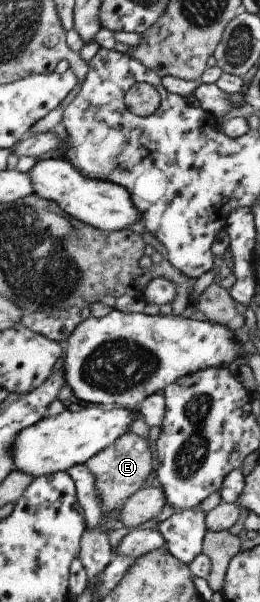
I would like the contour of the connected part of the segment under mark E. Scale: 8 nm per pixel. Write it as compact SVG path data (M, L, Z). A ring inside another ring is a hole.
M126 432L120 436L114 444L109 445L102 452L97 453L86 465L90 471L96 476L97 488L103 497L104 504L104 520L108 525L118 525L118 515L124 504L139 492L144 483L148 481L152 467L154 467L154 457L150 451L148 440L136 433Z

